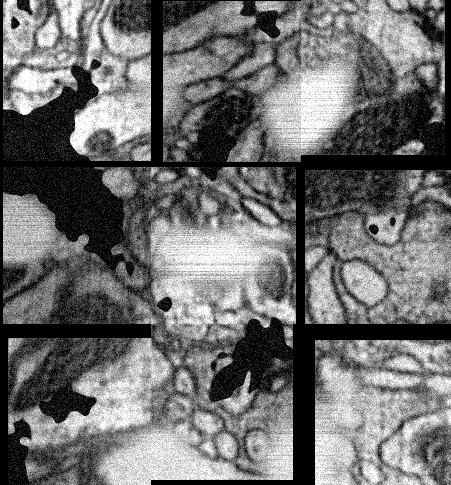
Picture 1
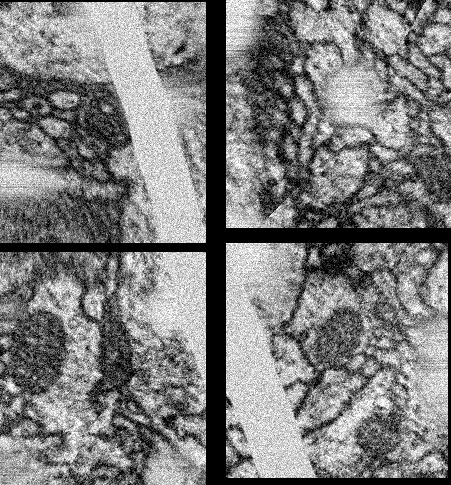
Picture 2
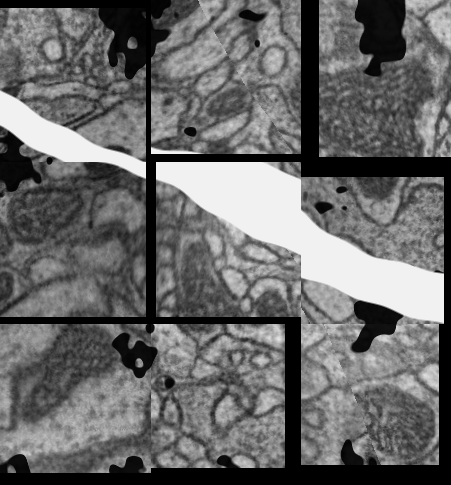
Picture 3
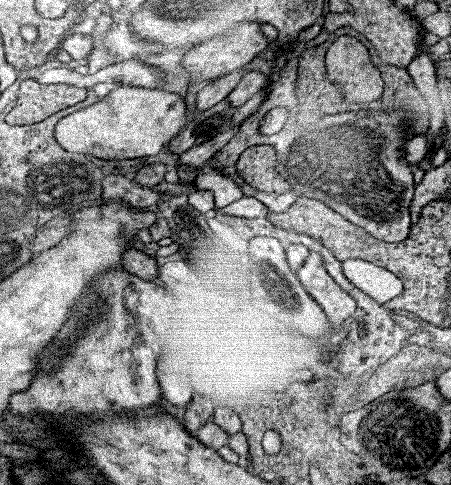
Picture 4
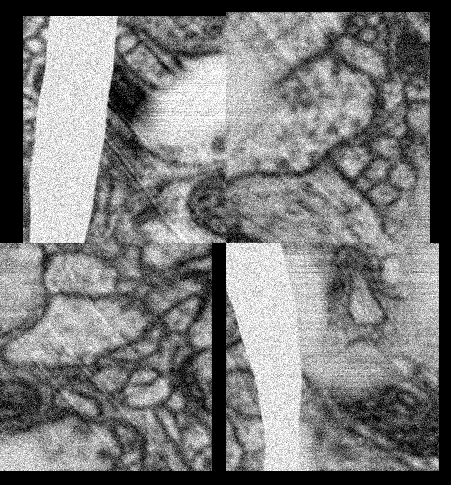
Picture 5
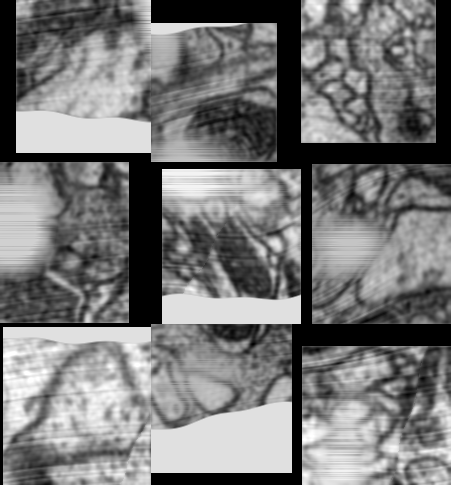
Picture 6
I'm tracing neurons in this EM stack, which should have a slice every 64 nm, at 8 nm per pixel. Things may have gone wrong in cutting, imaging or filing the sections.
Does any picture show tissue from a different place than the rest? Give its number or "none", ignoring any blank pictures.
2

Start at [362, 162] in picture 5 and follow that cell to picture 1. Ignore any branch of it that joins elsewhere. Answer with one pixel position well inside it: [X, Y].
[157, 368]

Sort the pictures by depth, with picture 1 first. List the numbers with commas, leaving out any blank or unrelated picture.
1, 3, 4, 6, 5

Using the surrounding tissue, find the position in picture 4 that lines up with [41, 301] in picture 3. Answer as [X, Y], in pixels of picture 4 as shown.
[48, 266]

